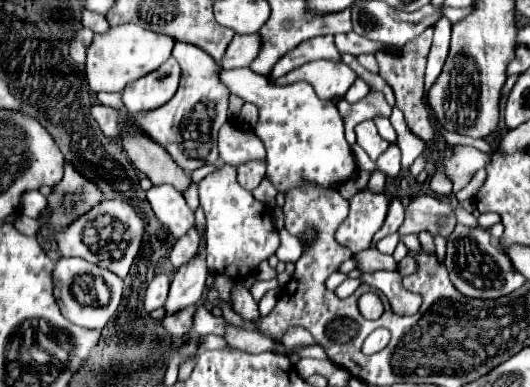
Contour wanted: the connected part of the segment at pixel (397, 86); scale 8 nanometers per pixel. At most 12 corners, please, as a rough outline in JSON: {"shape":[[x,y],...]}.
{"shape":[[429,27],[401,57],[375,55],[411,133],[435,137],[423,105]]}

